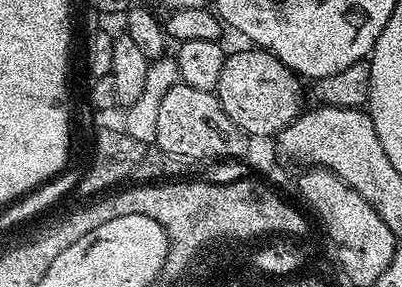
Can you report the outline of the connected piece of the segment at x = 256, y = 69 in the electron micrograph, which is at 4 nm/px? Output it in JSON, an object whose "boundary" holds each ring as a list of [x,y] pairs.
{"boundary":[[[245,48],[227,56],[216,90],[218,102],[220,107],[224,107],[224,115],[228,115],[228,119],[232,119],[232,123],[236,123],[236,127],[240,127],[247,137],[273,138],[303,112],[303,82],[297,73],[293,73],[281,59],[266,49]]]}

